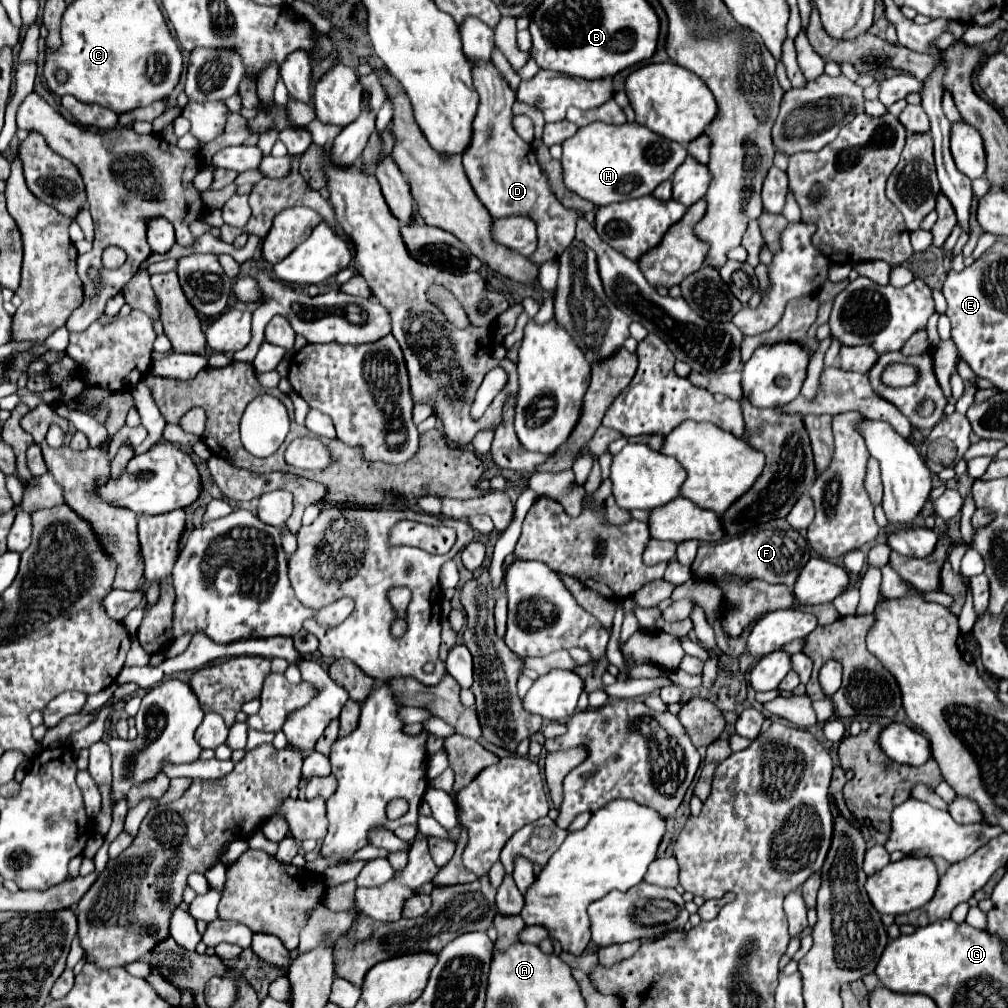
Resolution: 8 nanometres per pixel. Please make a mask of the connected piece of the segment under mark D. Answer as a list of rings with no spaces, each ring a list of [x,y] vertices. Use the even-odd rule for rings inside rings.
[[[476,61],[472,65],[472,77],[480,95],[480,105],[474,119],[474,141],[462,155],[470,185],[494,219],[506,215],[526,215],[538,225],[538,247],[530,261],[540,265],[550,259],[558,259],[562,251],[574,241],[576,221],[582,217],[582,211],[568,209],[558,201],[550,189],[548,175],[536,161],[532,145],[524,143],[516,135],[512,127],[512,103],[516,97],[494,63]]]

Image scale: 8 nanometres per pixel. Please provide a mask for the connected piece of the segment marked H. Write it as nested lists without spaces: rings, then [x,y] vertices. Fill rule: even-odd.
[[[592,123],[578,129],[574,137],[564,141],[562,149],[566,187],[580,197],[592,201],[596,207],[652,195],[652,191],[662,181],[670,179],[678,165],[682,165],[688,157],[684,145],[656,135],[638,123]]]

